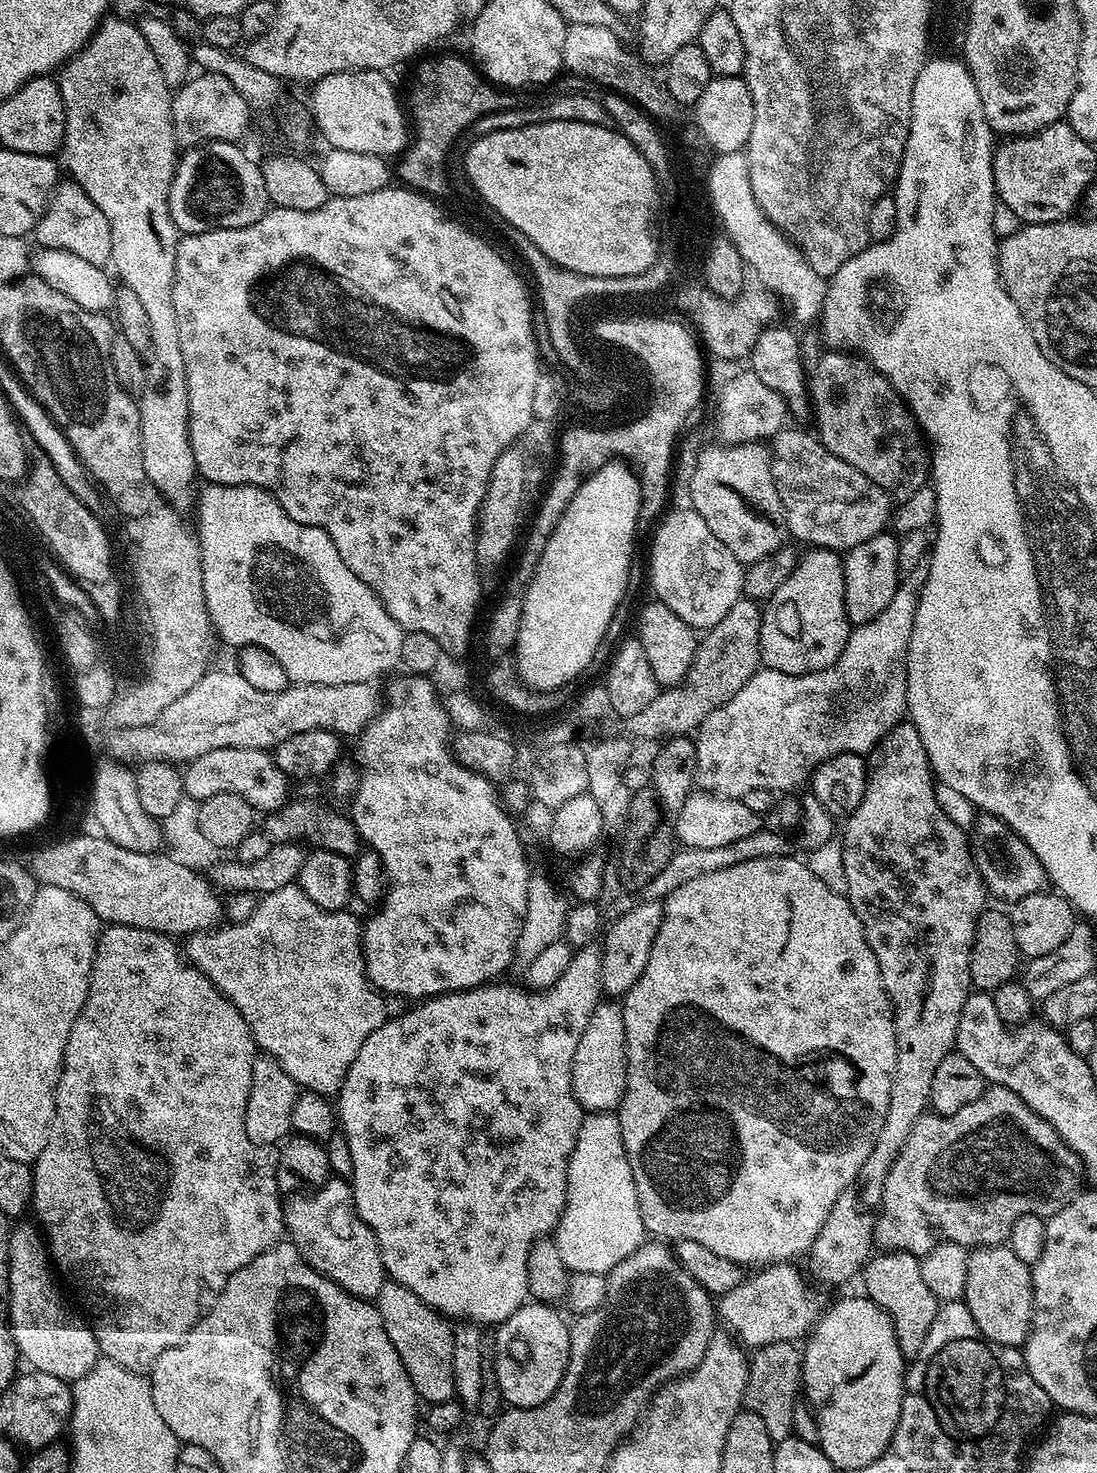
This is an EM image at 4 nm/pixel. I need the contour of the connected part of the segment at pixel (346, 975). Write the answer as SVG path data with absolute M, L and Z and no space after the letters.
M299 883L287 884L282 886L282 890L263 893L257 899L256 909L250 914L250 918L246 918L246 922L228 924L217 927L215 930L195 933L187 937L182 944L184 959L189 964L193 964L203 976L210 980L238 1010L238 1014L242 1014L246 1026L250 1026L252 1036L256 1039L257 1049L261 1053L273 1056L278 1062L278 1066L282 1066L282 1070L286 1070L286 1074L290 1074L290 1078L294 1078L296 1085L303 1091L316 1092L325 1098L335 1097L339 1093L354 1058L358 1058L358 1050L362 1050L362 1042L366 1042L366 1038L370 1038L370 1034L374 1034L374 1030L378 1030L378 1026L382 1026L386 1019L386 1013L384 1013L385 997L372 987L372 983L368 981L368 975L364 973L361 921L359 919L356 921L350 913L351 911L348 910L343 912L322 910L322 906L318 906L314 902L310 902L310 898L306 898L306 894L300 889Z

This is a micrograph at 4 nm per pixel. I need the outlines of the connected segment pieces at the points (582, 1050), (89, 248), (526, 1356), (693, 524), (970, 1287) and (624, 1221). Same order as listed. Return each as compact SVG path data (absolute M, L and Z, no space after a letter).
M601 1001L591 1012L590 1020L578 1040L571 1064L571 1090L574 1098L587 1100L619 1101L625 1088L625 1026L621 1007Z
M57 183L52 197L36 223L34 237L44 250L65 251L98 268L107 269L111 258L110 225L86 194L85 185Z
M525 1302L495 1329L496 1377L505 1405L513 1408L538 1406L549 1400L562 1382L562 1374L570 1358L570 1324L556 1310L539 1302Z
M691 506L666 513L652 536L652 549L648 552L648 580L656 595L653 597L659 603L670 606L670 610L674 610L674 614L678 614L678 618L682 618L682 622L686 622L694 630L718 626L718 621L726 615L726 610L730 610L734 602L742 599L744 569L745 565L714 536L710 527L706 526L705 519Z
M1007 1246L974 1248L966 1262L963 1302L978 1322L981 1336L1011 1348L1023 1345L1032 1329L1032 1270Z
M596 1112L582 1122L568 1159L568 1178L564 1190L564 1207L556 1225L554 1239L558 1258L568 1267L569 1273L599 1272L607 1274L627 1256L637 1255L640 1243L646 1239L642 1214L636 1206L634 1180L624 1180L624 1164L628 1159L620 1143L620 1122L608 1112Z

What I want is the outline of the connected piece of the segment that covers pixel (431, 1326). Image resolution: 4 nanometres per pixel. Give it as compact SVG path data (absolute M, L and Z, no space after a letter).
M385 1282L374 1303L382 1318L386 1338L390 1338L417 1397L421 1401L428 1400L429 1405L444 1404L453 1399L456 1391L453 1325L439 1312L426 1306L426 1302L422 1302L414 1290L406 1290L406 1286L401 1284Z

